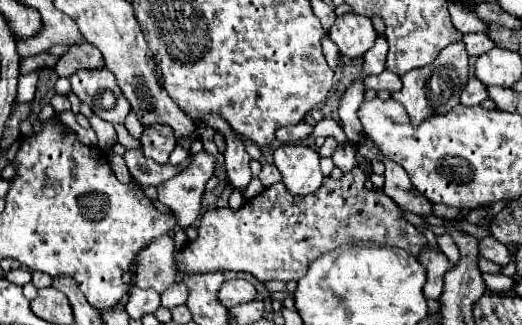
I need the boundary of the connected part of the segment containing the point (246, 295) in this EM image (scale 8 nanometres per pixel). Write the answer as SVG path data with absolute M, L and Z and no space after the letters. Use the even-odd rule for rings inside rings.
M226 280L218 292L218 300L226 308L234 308L238 304L250 302L256 296L256 288L246 280Z

